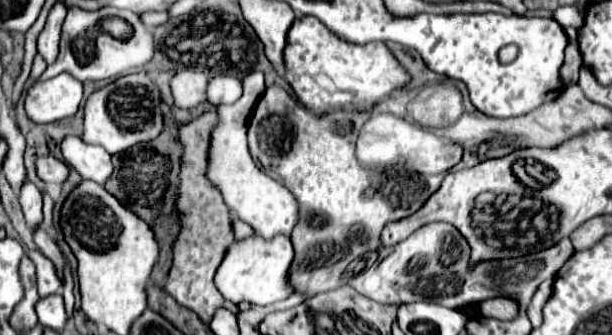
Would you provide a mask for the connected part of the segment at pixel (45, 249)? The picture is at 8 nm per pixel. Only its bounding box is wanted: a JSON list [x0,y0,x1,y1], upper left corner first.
[34,226,64,276]

